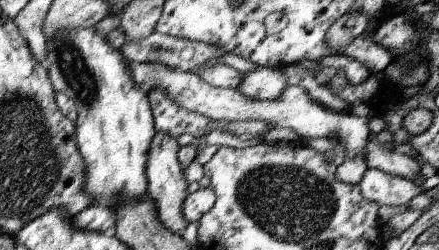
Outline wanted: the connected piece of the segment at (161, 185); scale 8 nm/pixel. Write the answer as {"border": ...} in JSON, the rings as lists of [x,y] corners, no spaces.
{"border":[[[156,132],[153,135],[151,147],[149,147],[149,153],[147,153],[147,170],[145,171],[148,179],[148,193],[157,205],[157,217],[163,223],[163,227],[167,227],[175,234],[182,234],[188,226],[183,213],[181,213],[181,207],[183,207],[183,201],[188,195],[189,183],[187,183],[179,166],[177,158],[179,150],[180,146],[175,138],[170,138],[165,133]]]}

